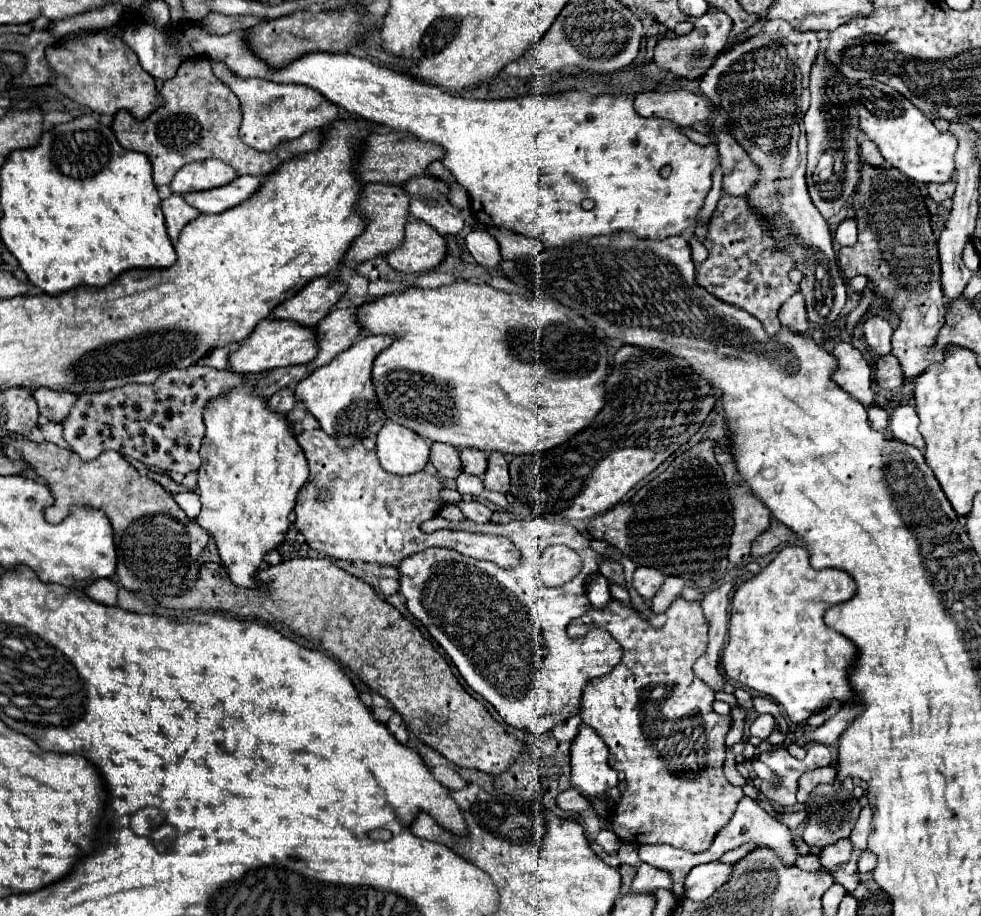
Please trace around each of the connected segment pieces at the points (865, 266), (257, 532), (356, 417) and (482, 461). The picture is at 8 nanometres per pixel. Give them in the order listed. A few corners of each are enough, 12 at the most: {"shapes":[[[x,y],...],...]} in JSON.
{"shapes":[[[860,164],[858,242],[866,276],[900,322],[906,378],[942,362],[938,242],[916,182]],[[244,388],[204,410],[196,524],[254,588],[308,460]],[[364,336],[296,384],[320,428],[350,448],[386,416],[370,372],[392,336]],[[462,448],[460,460],[468,474],[486,472],[486,454],[474,448]]]}

